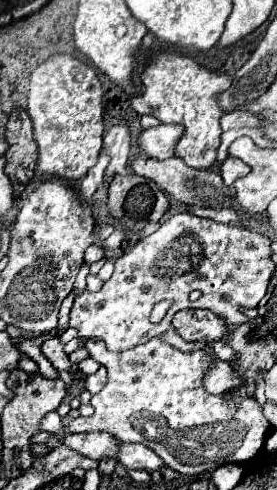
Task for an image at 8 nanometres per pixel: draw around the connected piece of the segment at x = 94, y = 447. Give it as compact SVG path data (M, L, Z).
M91 431L91 433L75 433L63 439L63 445L69 449L101 461L103 457L117 457L117 443L109 433Z

